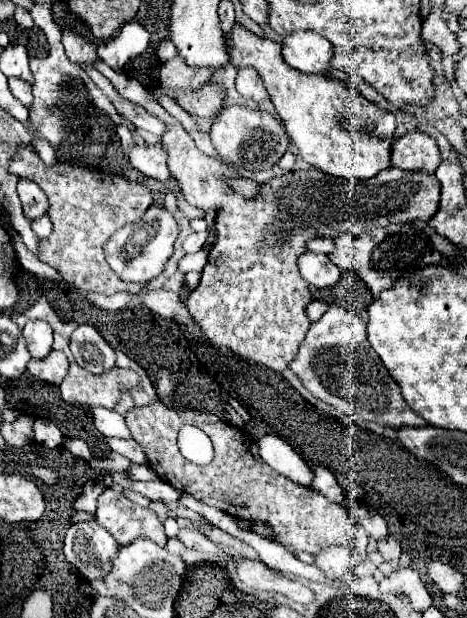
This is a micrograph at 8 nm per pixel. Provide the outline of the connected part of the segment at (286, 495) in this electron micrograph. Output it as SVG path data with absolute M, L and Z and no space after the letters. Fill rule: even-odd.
M161 402L133 408L125 416L127 426L133 438L143 446L149 466L157 472L157 476L181 492L191 494L193 498L225 510L227 514L247 518L247 520L263 520L275 528L279 536L279 544L285 546L289 552L311 552L317 556L323 548L331 544L353 544L355 550L361 554L361 562L367 557L368 534L364 528L356 524L353 534L353 522L347 516L347 510L339 504L329 502L313 488L299 486L289 478L273 472L259 456L257 444L249 438L241 438L241 430L229 426L221 418L211 412L197 412L191 408L173 410ZM191 424L201 428L213 442L215 460L207 466L195 466L187 462L179 448L177 448L177 432L179 426ZM347 540L350 540L347 542Z

